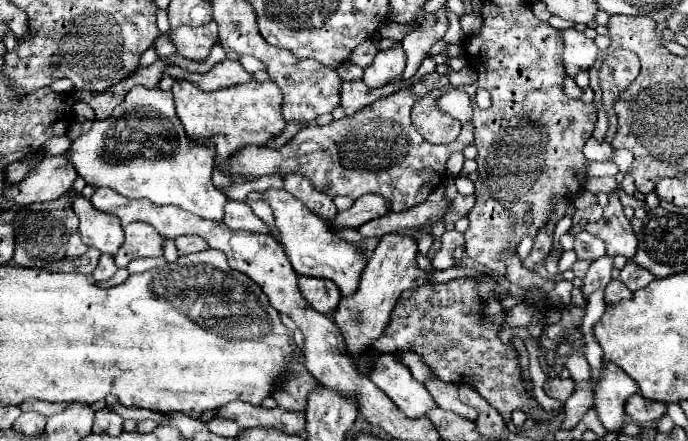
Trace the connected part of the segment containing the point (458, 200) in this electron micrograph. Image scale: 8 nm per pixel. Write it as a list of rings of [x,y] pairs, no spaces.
[[[458,194],[458,196],[454,198],[454,206],[452,206],[452,210],[446,214],[446,222],[456,222],[458,218],[466,216],[466,214],[472,210],[474,204],[476,204],[474,194],[470,194],[470,196],[462,196],[462,194]]]

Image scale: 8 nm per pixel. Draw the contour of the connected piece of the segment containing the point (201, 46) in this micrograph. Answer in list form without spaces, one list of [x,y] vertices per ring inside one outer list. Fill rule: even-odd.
[[[210,22],[208,26],[190,28],[180,26],[168,34],[170,42],[176,46],[176,52],[190,60],[206,60],[212,46],[218,40],[218,26],[216,22]]]

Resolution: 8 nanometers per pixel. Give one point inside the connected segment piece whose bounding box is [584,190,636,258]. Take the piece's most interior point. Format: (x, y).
(614, 228)

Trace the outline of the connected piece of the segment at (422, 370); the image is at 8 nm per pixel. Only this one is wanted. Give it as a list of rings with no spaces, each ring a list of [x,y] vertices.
[[[400,352],[400,358],[404,360],[404,364],[410,366],[410,372],[414,376],[414,380],[418,380],[420,384],[426,384],[428,380],[436,380],[434,372],[420,360],[418,354],[412,354],[412,352]]]

